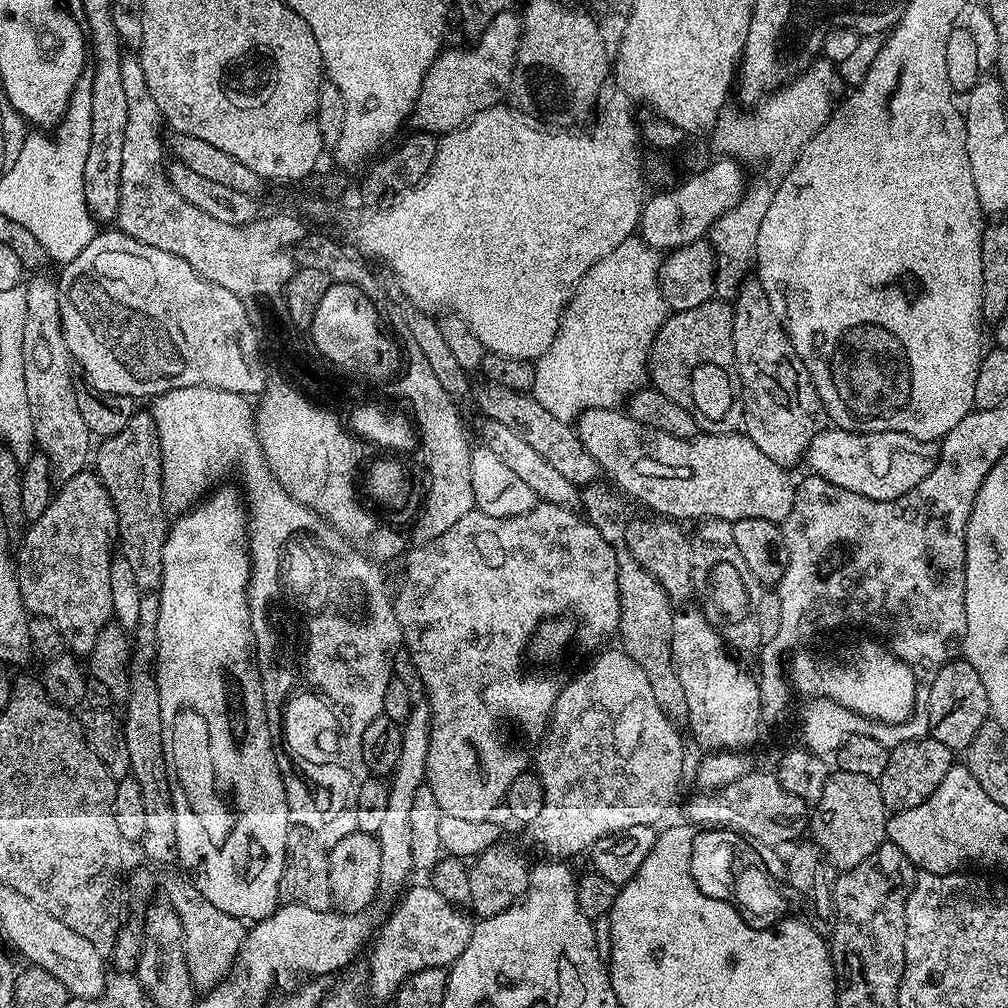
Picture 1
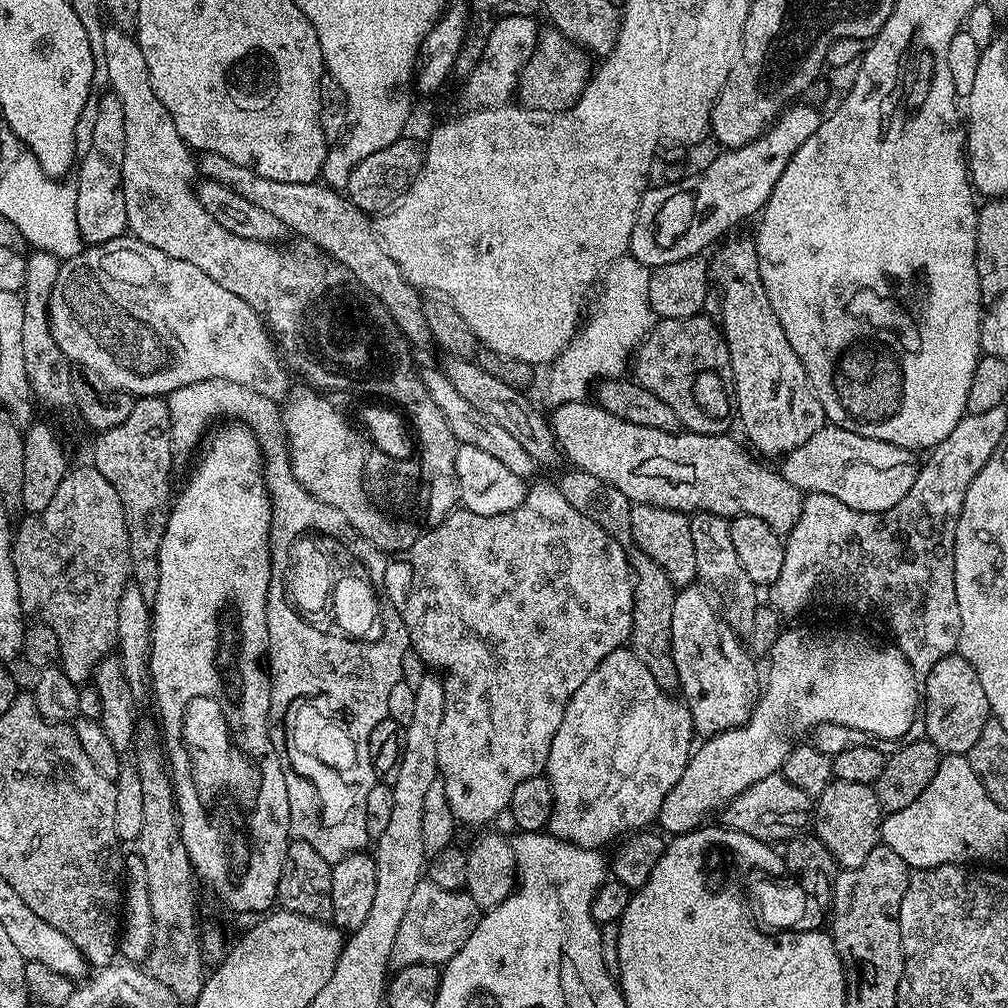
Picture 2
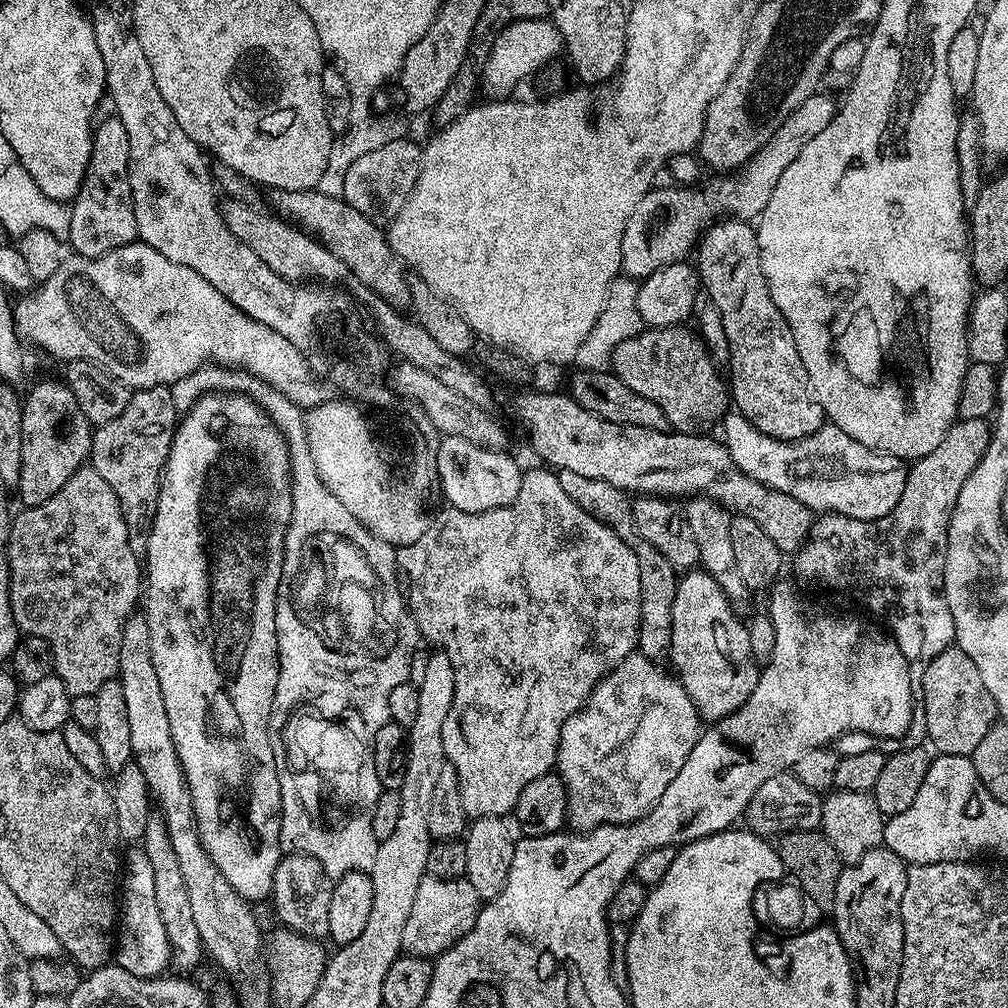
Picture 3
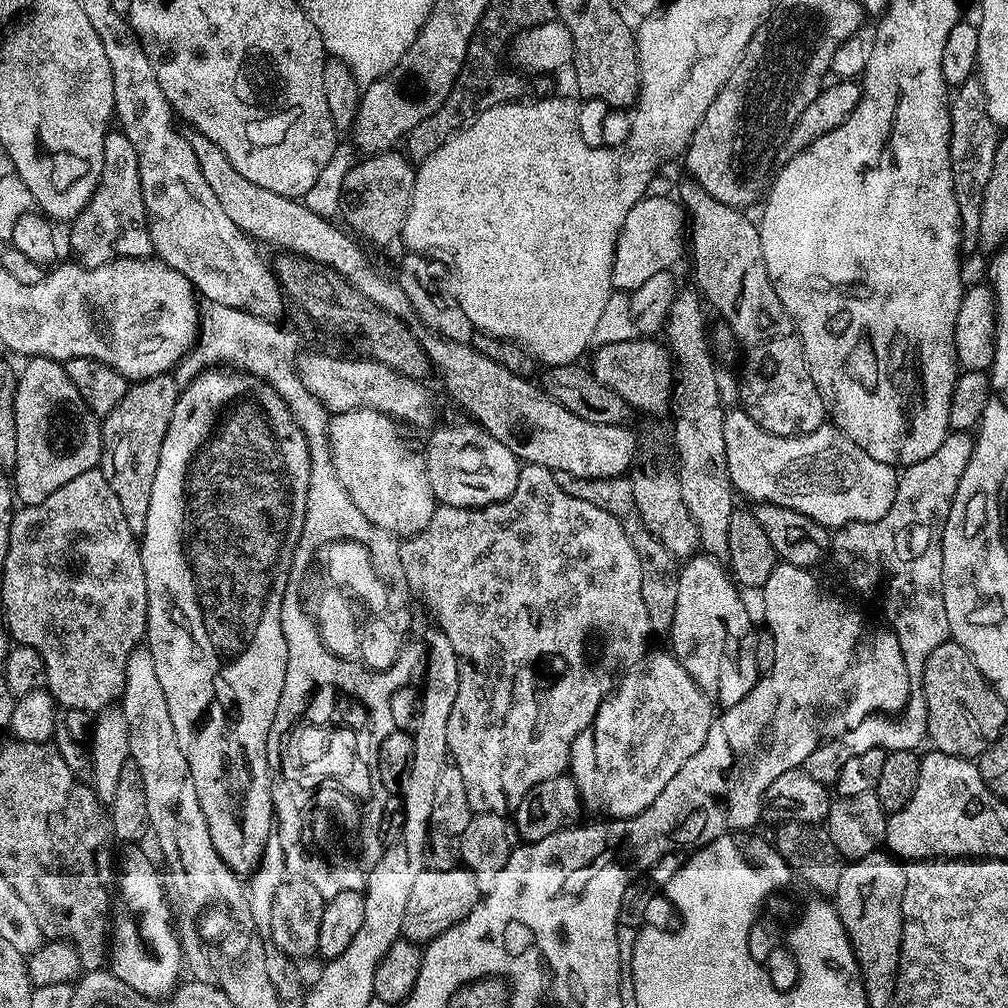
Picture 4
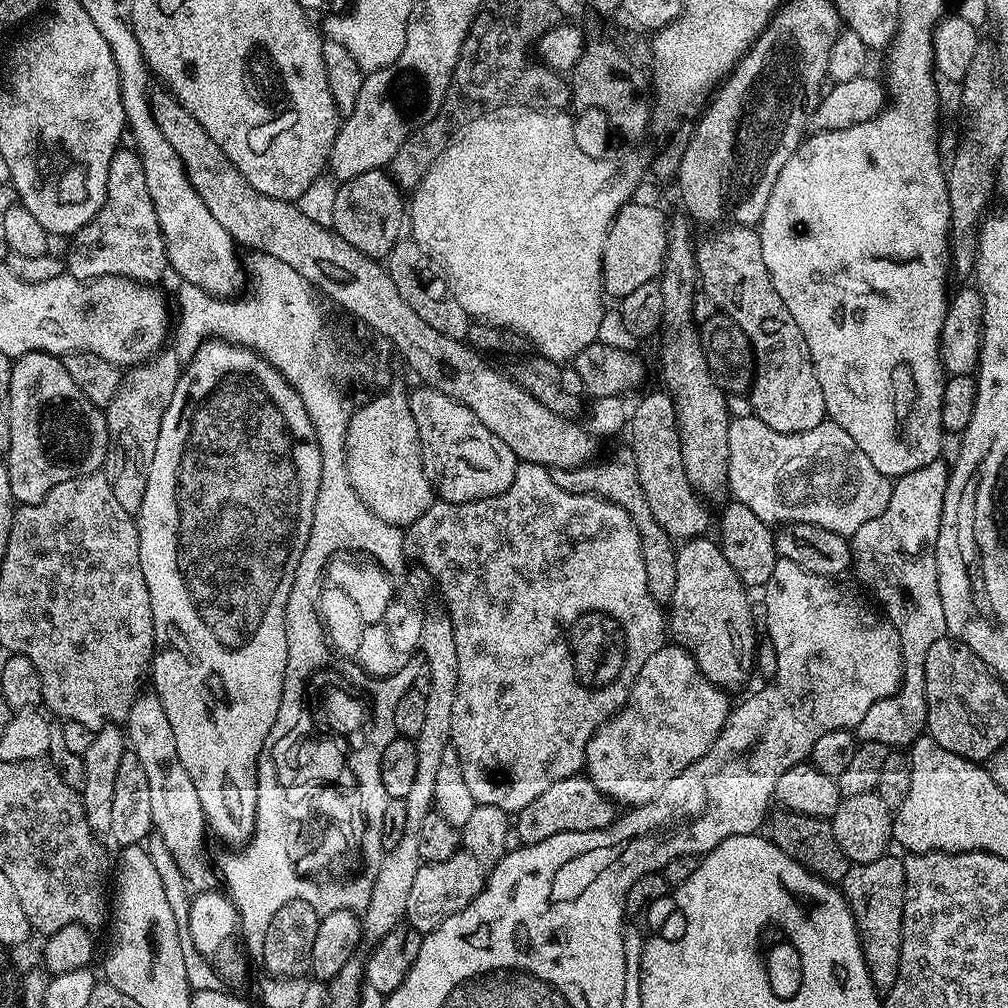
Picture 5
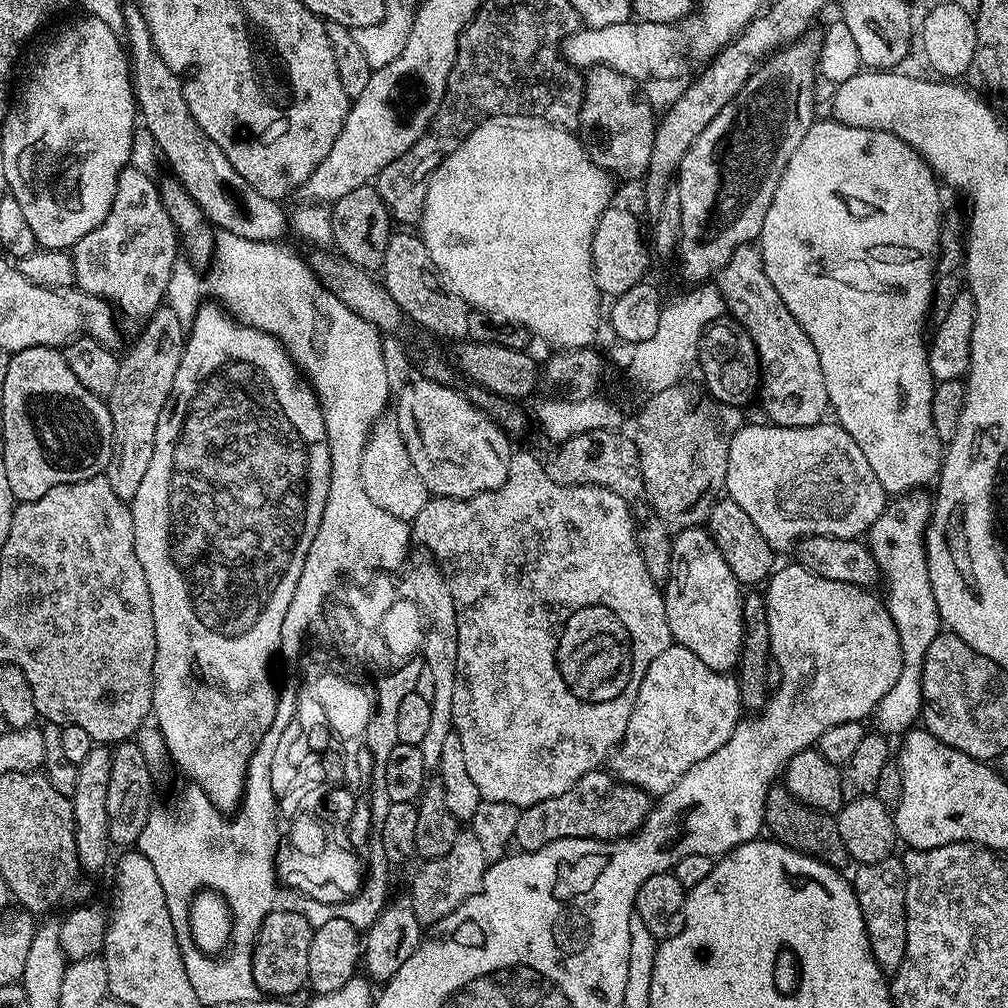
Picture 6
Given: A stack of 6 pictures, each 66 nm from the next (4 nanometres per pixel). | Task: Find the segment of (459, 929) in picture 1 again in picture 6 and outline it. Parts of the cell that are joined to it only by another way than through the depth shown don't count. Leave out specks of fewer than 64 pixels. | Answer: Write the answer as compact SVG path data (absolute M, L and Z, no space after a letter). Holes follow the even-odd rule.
M471 830L460 831L458 838L454 838L454 846L450 846L450 850L442 854L442 858L425 860L419 866L421 868L412 880L410 895L414 914L424 926L434 925L446 918L446 914L458 910L458 906L462 906L466 898L478 894L484 886L486 859L480 842Z

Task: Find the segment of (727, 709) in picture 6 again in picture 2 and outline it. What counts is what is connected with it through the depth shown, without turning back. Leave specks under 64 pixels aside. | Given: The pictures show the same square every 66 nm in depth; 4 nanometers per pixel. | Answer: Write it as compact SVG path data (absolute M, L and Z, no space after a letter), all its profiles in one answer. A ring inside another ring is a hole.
M627 647L616 648L609 656L602 658L602 662L590 674L590 678L586 678L586 682L582 682L582 686L578 686L578 690L574 692L566 706L566 710L562 714L562 722L558 726L558 734L554 734L554 742L550 742L546 775L552 787L552 813L548 819L547 831L560 840L568 840L570 843L577 844L583 848L600 850L605 847L603 844L610 843L615 836L621 835L620 837L623 837L625 834L632 834L637 830L647 829L651 825L648 823L651 820L655 821L659 817L660 807L666 798L666 794L670 794L670 790L678 782L678 778L682 778L682 774L686 770L688 758L694 751L692 736L694 737L692 715L683 699L663 692L658 686L658 682L654 682L650 670L646 670L644 663Z

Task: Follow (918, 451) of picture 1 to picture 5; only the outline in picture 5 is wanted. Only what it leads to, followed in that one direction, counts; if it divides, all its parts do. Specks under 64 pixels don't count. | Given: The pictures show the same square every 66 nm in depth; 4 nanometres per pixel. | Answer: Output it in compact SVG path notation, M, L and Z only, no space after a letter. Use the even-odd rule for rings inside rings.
M745 414L728 421L728 486L734 499L750 506L766 525L816 524L850 538L858 526L866 526L870 518L878 518L886 510L893 481L874 470L874 462L858 450L854 438L842 426L825 422L805 432L775 432L757 416Z

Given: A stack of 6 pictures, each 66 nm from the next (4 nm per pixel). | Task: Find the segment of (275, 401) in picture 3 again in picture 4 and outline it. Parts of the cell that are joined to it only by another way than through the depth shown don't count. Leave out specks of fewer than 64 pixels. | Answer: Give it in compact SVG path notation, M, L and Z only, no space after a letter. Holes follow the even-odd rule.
M205 303L198 312L198 339L194 345L195 355L200 355L204 360L220 360L225 356L229 360L229 365L239 366L244 370L260 370L264 368L263 375L274 385L276 393L280 395L288 404L290 414L294 422L304 431L304 436L308 439L308 453L310 454L310 482L308 483L307 508L304 515L304 528L322 528L322 534L342 534L344 540L350 540L346 546L348 548L364 548L368 556L372 554L400 554L400 540L391 536L386 530L382 530L374 523L370 522L354 502L350 502L350 496L338 482L338 474L334 470L332 452L328 448L328 421L330 413L324 404L300 381L300 376L295 367L289 362L295 361L298 355L300 340L288 328L279 328L276 322L263 316L255 316L249 312L243 312L237 308L227 308L221 304Z

